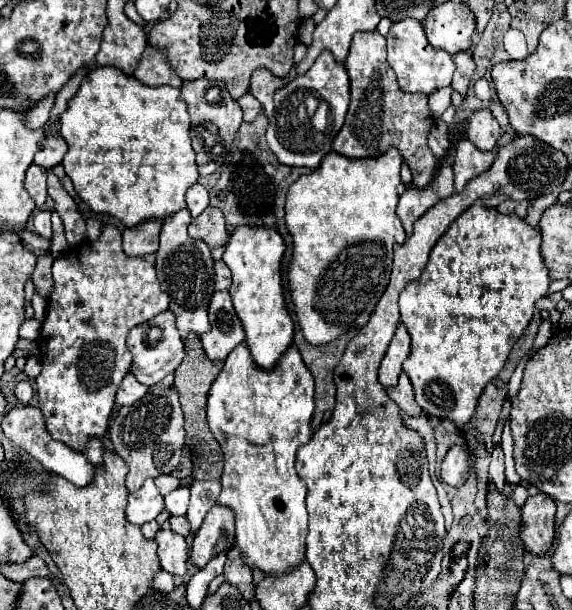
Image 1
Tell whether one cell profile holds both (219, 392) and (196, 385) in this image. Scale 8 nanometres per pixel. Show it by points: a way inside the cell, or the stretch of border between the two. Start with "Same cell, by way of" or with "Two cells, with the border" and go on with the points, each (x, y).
Two cells, with the border (223, 472), (222, 448), (218, 441), (216, 441), (214, 434), (210, 431), (207, 422), (208, 393), (214, 379), (218, 377), (223, 369), (223, 362)

